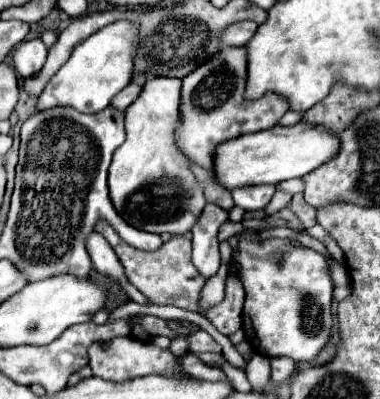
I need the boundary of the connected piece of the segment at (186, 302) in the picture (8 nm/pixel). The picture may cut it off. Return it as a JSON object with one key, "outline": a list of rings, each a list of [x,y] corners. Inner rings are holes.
{"outline":[[[99,221],[95,225],[95,231],[101,233],[109,241],[109,245],[117,253],[119,261],[123,263],[129,281],[149,299],[149,303],[175,305],[175,307],[189,309],[189,311],[197,311],[199,309],[199,295],[201,295],[201,289],[205,285],[205,277],[201,277],[197,273],[197,269],[193,267],[191,261],[192,242],[189,237],[177,235],[177,237],[169,239],[167,243],[163,243],[159,251],[149,253],[149,251],[139,251],[139,249],[127,245],[113,231],[113,227],[107,221]]]}

